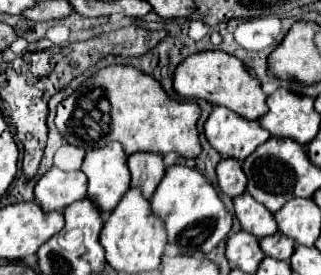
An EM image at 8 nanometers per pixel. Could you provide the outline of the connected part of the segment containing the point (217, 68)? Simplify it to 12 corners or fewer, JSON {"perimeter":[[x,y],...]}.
{"perimeter":[[221,50],[175,70],[183,98],[225,106],[247,120],[267,96],[247,66]]}

